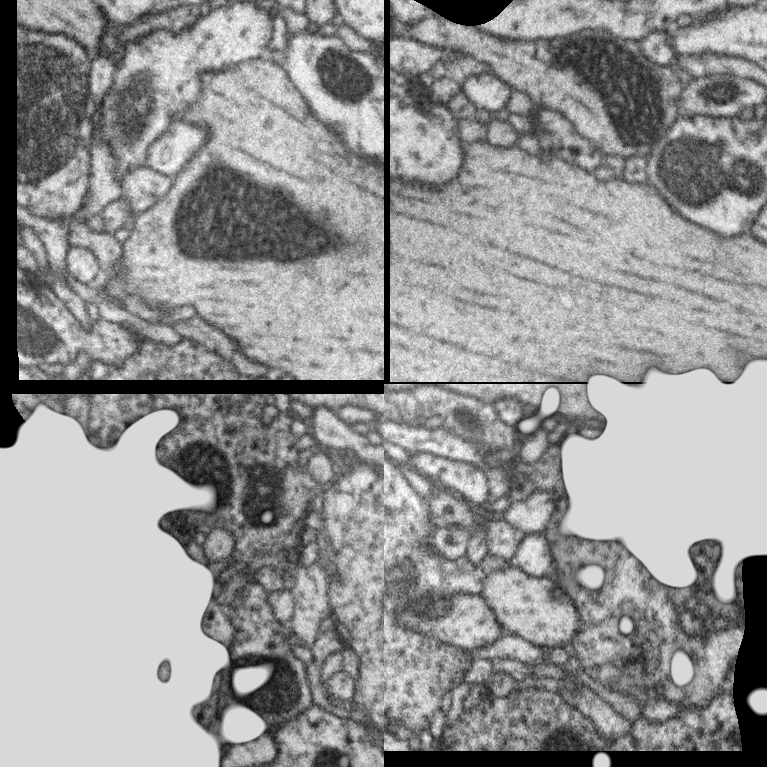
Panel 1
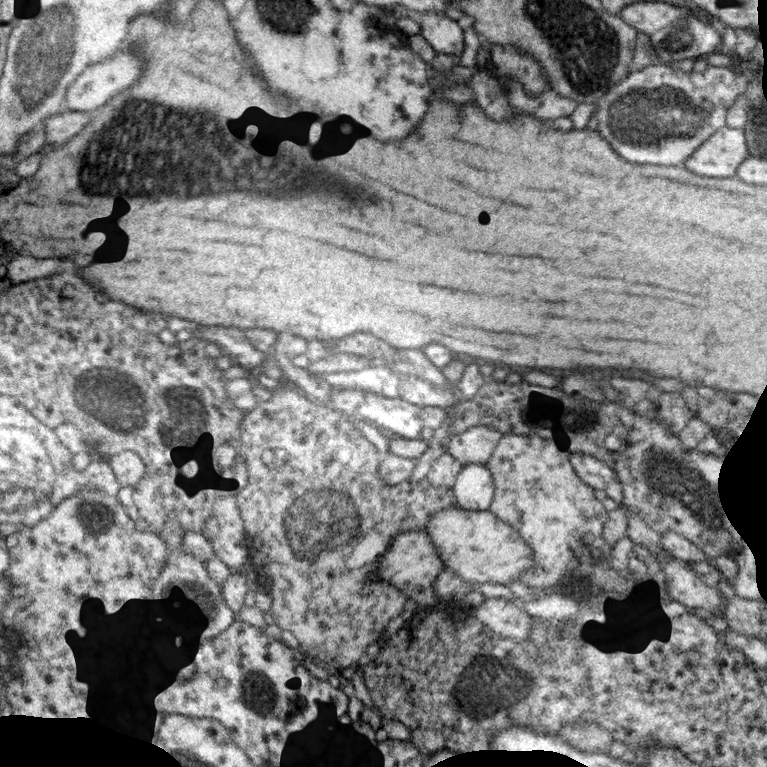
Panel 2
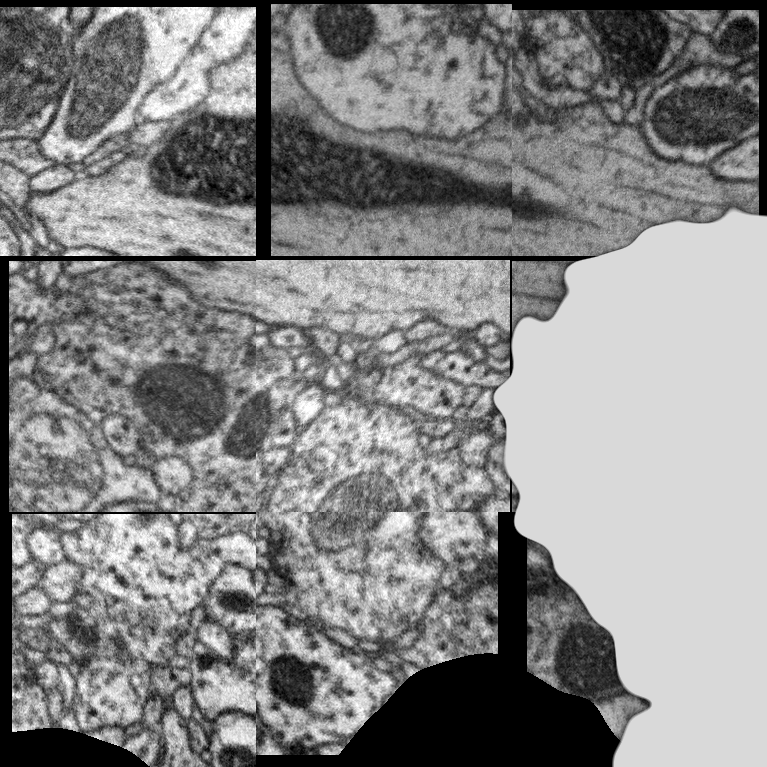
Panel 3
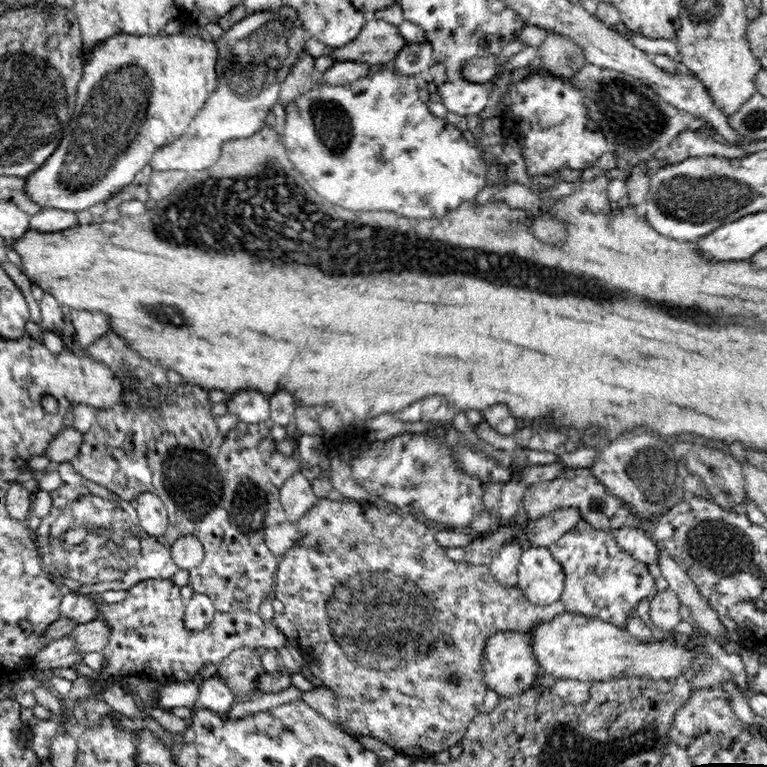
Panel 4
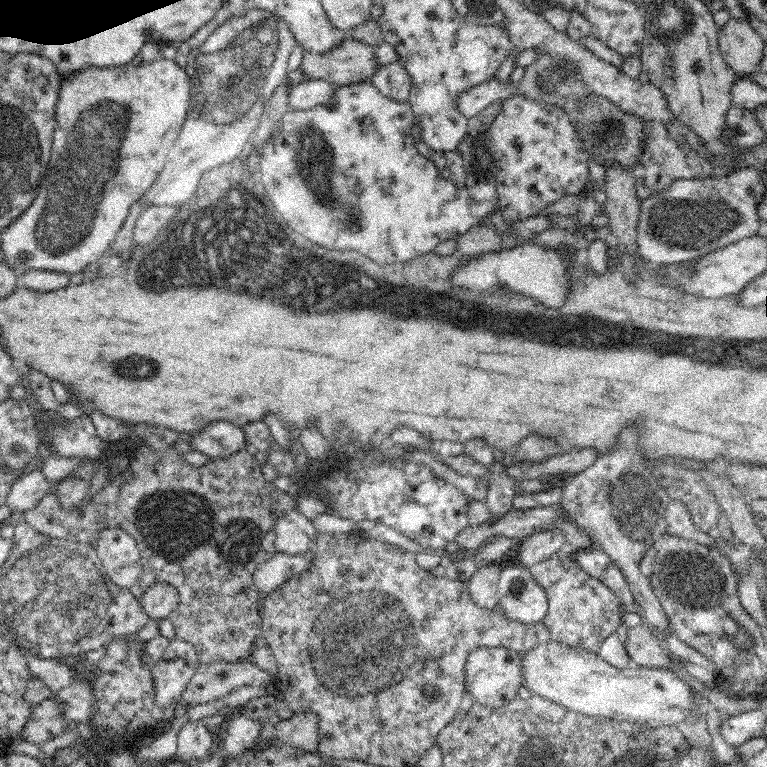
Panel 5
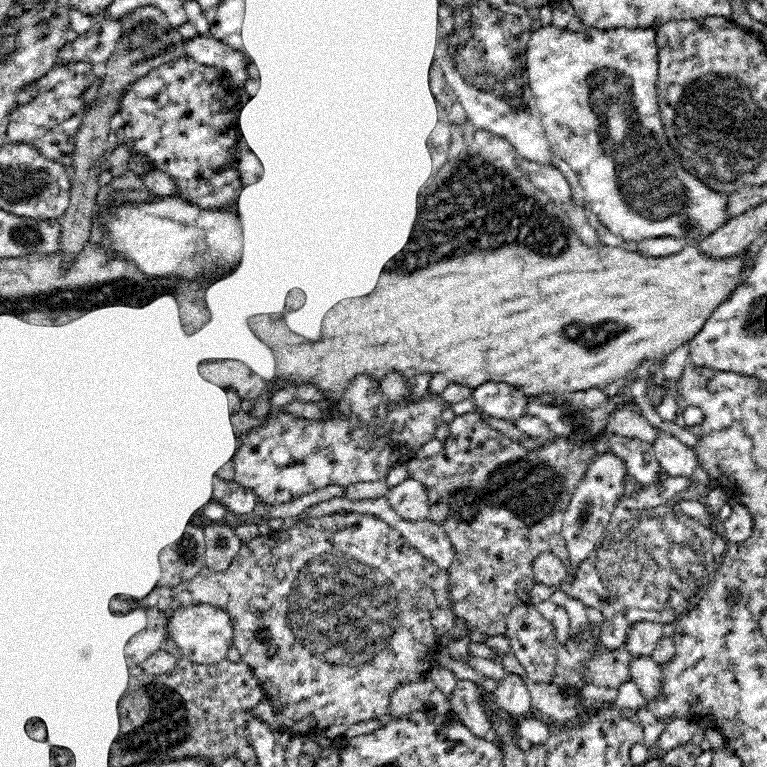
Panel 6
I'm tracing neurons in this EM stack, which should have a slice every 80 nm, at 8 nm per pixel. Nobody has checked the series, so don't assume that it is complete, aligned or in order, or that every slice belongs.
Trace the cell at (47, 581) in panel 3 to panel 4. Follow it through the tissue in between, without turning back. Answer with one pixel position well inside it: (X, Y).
(92, 638)

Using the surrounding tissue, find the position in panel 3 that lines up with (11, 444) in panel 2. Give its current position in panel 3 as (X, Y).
(53, 436)

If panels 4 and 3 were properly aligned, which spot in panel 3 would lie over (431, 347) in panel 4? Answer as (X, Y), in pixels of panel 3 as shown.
(430, 275)

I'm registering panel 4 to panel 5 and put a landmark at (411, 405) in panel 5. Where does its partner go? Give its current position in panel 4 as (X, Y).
(441, 365)

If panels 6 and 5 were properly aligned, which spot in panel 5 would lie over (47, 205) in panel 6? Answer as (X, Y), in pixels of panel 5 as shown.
(662, 247)

